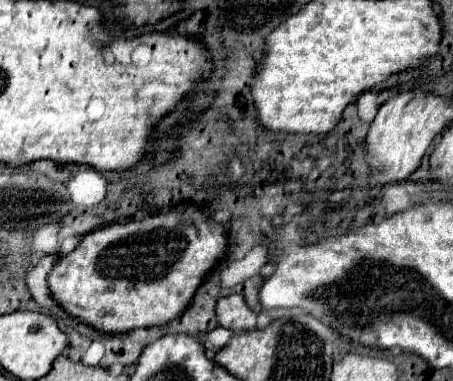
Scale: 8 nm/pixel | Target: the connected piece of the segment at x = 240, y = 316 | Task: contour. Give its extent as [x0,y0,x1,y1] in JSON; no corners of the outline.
[217,294,257,332]

